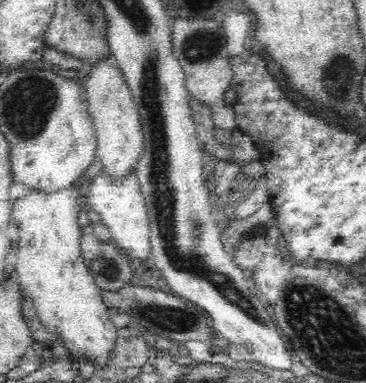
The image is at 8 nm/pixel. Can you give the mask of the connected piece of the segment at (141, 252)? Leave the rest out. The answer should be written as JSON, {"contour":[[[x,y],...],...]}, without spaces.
{"contour":[[[102,169],[97,177],[91,179],[88,187],[89,192],[84,197],[85,206],[101,215],[100,221],[112,234],[111,242],[126,256],[146,262],[151,257],[150,224],[144,195],[135,171],[129,170],[121,177],[115,177]]]}

